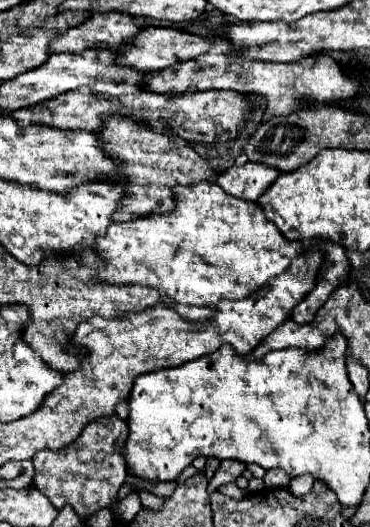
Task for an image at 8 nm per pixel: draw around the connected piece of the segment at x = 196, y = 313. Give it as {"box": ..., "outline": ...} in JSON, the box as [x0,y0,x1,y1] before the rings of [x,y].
{"box":[176,304,214,320],"outline":[[[182,304],[182,308],[176,306],[176,310],[186,320],[206,320],[206,318],[210,318],[214,314],[212,308],[192,308],[192,306],[184,306],[184,304]]]}

